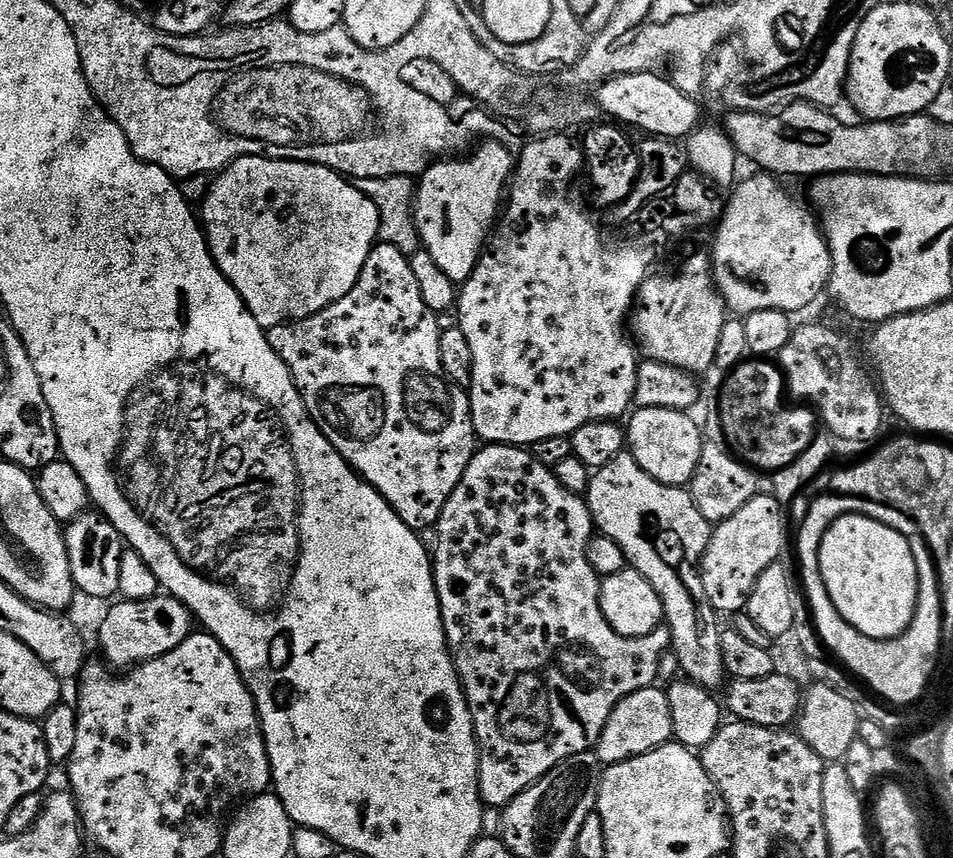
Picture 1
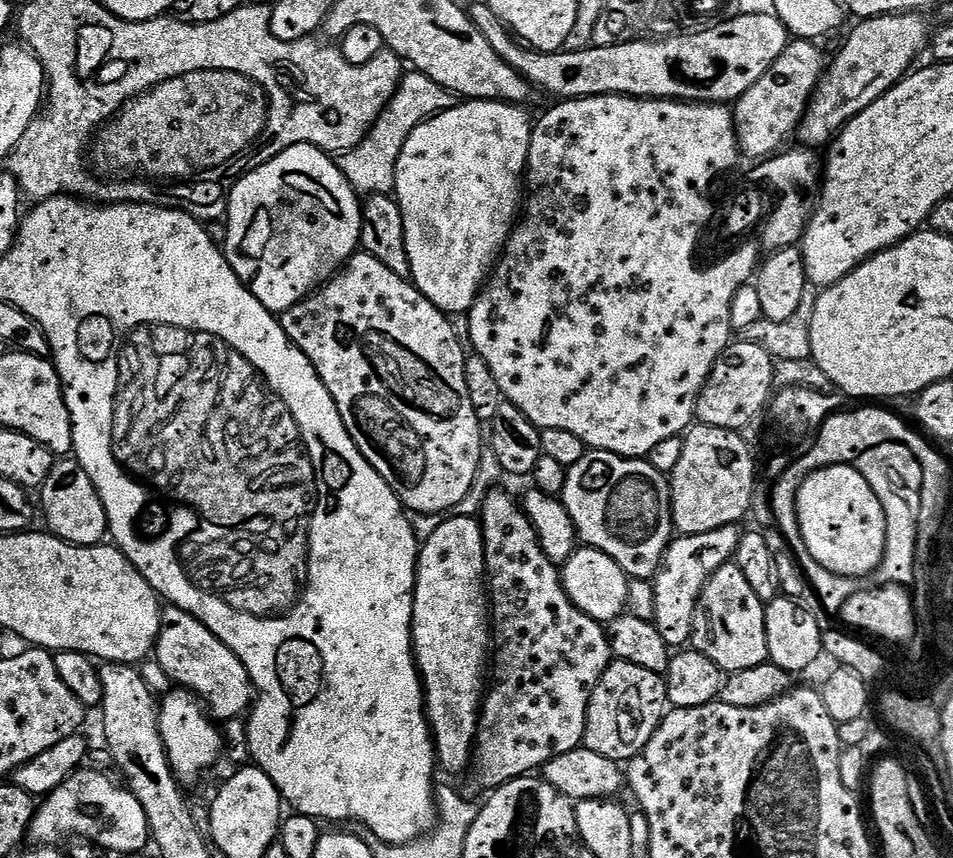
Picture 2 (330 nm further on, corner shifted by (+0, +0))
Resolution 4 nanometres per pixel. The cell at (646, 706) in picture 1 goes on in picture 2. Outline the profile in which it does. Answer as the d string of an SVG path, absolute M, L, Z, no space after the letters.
M613 659L588 703L583 747L617 762L630 761L650 742L669 708L668 685L661 673L642 670L634 662Z

